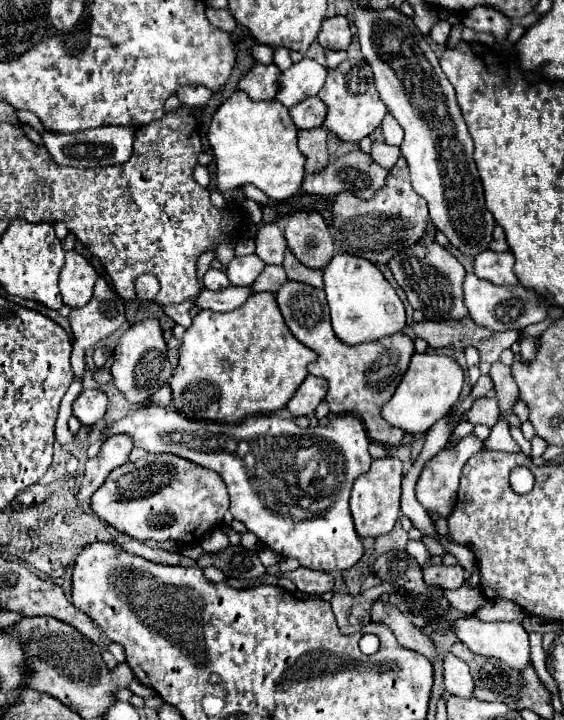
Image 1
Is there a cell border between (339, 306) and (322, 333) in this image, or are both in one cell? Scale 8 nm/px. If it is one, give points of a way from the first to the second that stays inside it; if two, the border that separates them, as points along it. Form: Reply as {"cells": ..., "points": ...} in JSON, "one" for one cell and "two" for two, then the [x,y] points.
{"cells":"two","points":[[324,290],[334,333],[342,343],[345,343],[345,346],[361,346],[364,343],[373,343],[387,338],[388,335],[403,333]]}

